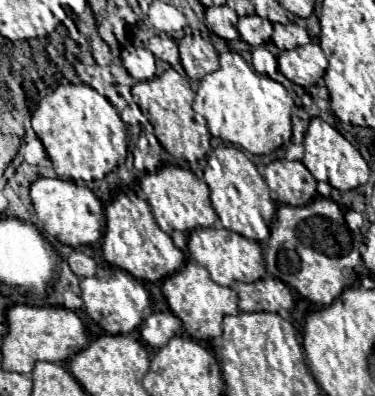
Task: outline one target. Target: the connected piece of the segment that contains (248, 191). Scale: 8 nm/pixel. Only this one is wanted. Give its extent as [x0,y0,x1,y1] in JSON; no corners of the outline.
[204,146,270,240]

